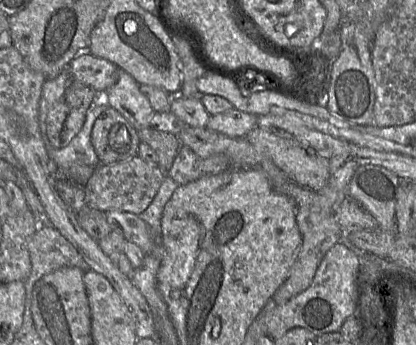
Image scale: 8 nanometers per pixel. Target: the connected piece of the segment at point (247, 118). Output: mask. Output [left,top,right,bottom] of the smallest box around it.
[207,108,258,138]

